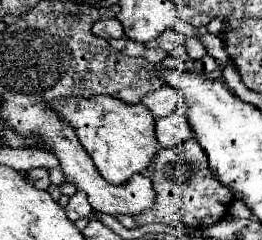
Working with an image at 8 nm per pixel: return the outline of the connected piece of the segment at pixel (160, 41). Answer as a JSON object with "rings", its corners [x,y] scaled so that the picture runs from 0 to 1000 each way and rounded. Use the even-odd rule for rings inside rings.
{"rings":[[[634,121],[611,154],[565,171],[557,196],[565,196],[565,204],[595,204],[595,196],[611,196],[611,204],[626,204],[634,221],[656,221],[664,196],[679,196],[687,179],[702,179],[702,146],[687,146],[672,121]]]}

